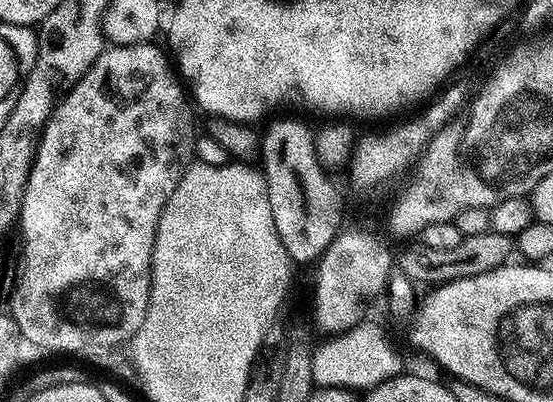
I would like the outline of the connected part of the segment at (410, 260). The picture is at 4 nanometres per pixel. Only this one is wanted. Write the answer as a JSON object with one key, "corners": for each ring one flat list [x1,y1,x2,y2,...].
{"corners":[[493,231,484,235,463,237,462,242,456,247,424,247,420,243,407,245,410,246,399,257,397,254,396,269,418,287,447,285,456,279,472,279,472,275,484,275,484,271,496,271,511,260,516,249,515,242,511,238]]}

